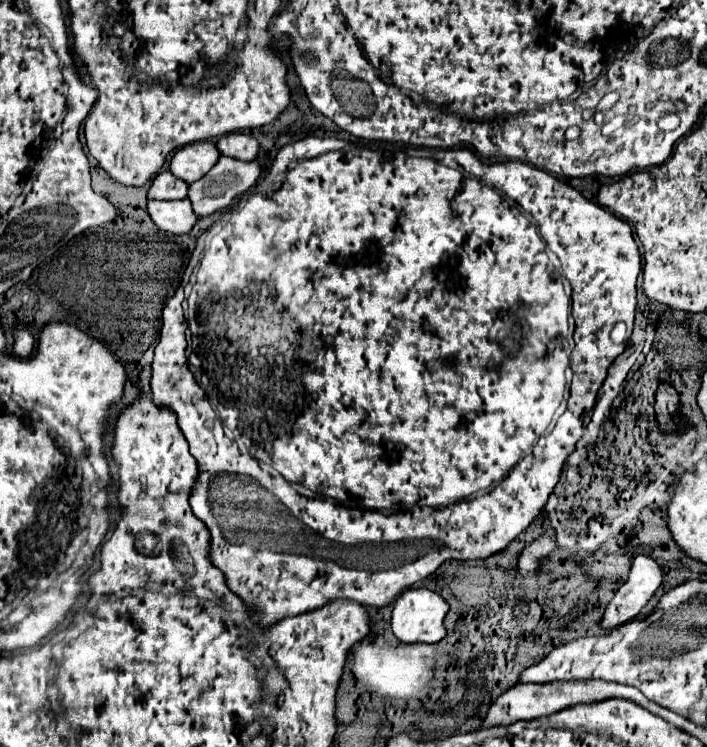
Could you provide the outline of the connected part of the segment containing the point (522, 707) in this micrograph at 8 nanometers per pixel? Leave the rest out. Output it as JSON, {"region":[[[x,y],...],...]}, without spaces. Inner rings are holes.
{"region":[[[569,680],[569,684],[515,684],[513,688],[509,688],[505,694],[501,694],[491,704],[483,726],[513,724],[517,720],[535,720],[535,718],[555,714],[555,712],[559,712],[563,708],[569,708],[569,706],[575,706],[575,704],[591,704],[591,702],[599,702],[599,700],[607,700],[607,698],[633,700],[635,704],[643,706],[645,710],[649,710],[649,712],[665,718],[673,726],[675,726],[677,718],[683,718],[683,716],[677,716],[675,712],[669,712],[667,708],[661,708],[659,704],[653,704],[651,700],[647,700],[645,696],[641,696],[641,692],[637,692],[637,688],[633,688],[633,686],[613,684],[613,682],[605,682],[605,680]]]}

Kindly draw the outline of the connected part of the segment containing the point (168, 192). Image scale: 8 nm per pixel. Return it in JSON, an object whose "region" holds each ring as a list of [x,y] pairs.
{"region":[[[169,170],[157,174],[157,178],[151,182],[149,198],[151,200],[181,200],[189,194],[189,182],[177,180]]]}

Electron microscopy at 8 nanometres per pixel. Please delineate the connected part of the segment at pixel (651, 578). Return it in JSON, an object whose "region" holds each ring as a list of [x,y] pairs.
{"region":[[[639,554],[633,560],[629,580],[617,590],[615,598],[609,602],[603,616],[603,628],[615,628],[629,622],[641,612],[647,600],[663,582],[663,570],[651,554]]]}

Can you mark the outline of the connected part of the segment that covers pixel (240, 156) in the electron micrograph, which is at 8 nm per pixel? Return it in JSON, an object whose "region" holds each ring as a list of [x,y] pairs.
{"region":[[[233,132],[219,138],[217,148],[223,156],[231,156],[237,160],[253,160],[259,154],[259,142],[251,134]]]}

